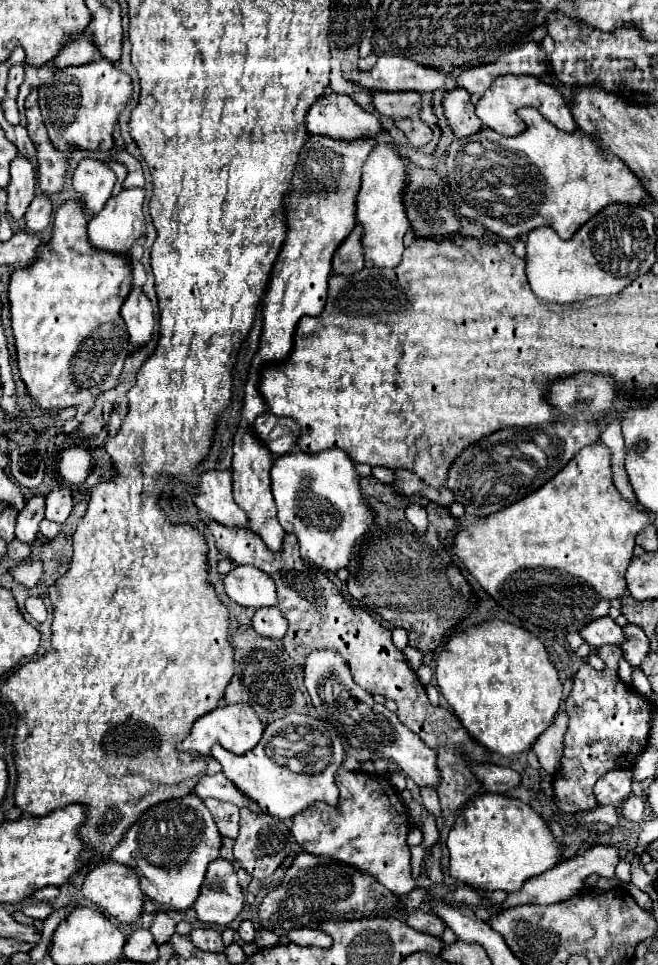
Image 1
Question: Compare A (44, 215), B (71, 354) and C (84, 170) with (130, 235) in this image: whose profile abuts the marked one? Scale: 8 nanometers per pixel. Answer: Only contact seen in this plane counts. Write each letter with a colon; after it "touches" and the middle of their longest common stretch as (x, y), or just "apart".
A: apart
B: touches (99, 248)
C: touches (103, 206)

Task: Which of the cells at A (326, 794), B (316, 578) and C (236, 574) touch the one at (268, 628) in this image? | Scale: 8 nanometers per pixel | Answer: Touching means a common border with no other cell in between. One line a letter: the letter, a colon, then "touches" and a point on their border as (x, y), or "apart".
A: apart
B: touches (286, 619)
C: touches (267, 606)

